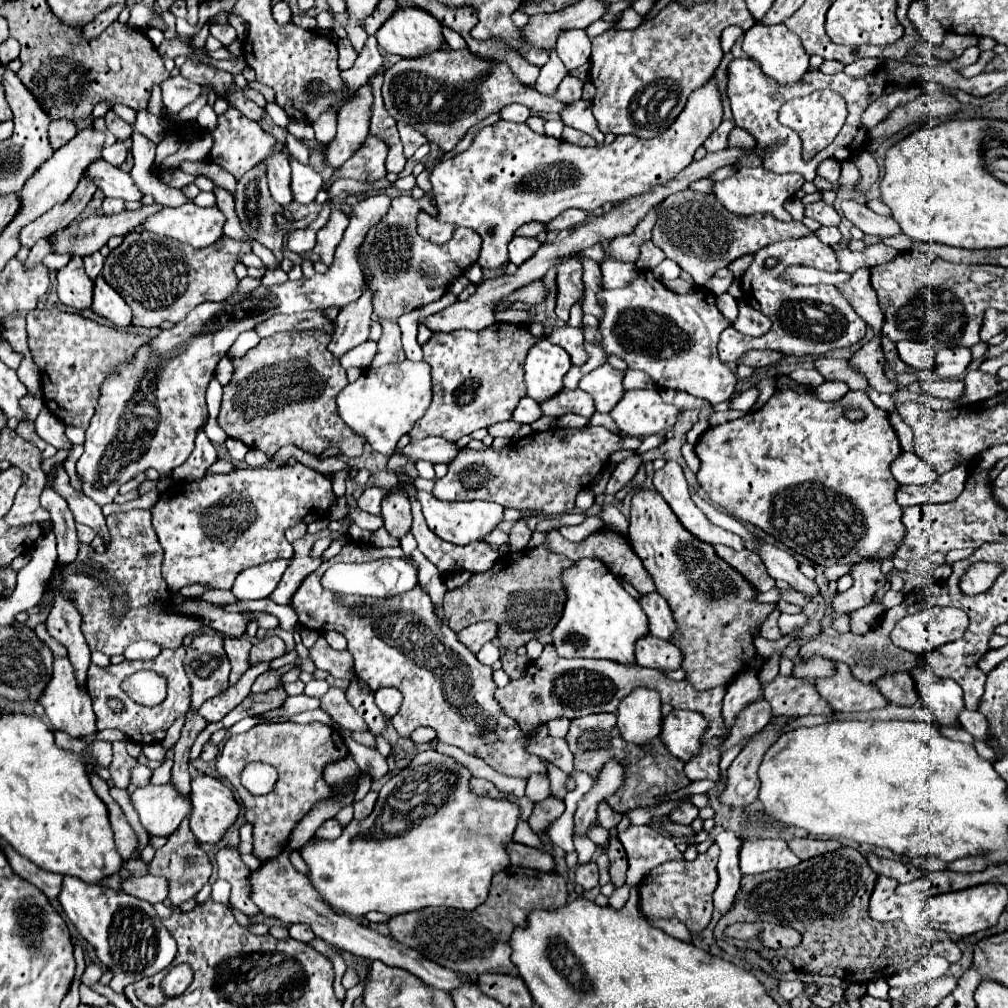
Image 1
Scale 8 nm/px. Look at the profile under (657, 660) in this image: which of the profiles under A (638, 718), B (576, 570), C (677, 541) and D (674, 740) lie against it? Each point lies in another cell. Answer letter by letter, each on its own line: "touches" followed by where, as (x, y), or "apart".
A: apart
B: touches (635, 643)
C: touches (679, 650)
D: apart

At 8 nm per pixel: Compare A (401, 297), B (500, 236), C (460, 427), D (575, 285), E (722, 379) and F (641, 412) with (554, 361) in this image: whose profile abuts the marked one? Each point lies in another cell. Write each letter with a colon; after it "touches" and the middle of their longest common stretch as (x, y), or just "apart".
A: apart
B: apart
C: touches (524, 367)
D: apart
E: touches (565, 374)
F: apart

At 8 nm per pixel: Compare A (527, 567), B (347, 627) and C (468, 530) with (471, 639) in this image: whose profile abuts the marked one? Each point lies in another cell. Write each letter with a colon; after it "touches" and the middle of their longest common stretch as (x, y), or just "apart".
A: touches (480, 622)
B: touches (464, 644)
C: apart

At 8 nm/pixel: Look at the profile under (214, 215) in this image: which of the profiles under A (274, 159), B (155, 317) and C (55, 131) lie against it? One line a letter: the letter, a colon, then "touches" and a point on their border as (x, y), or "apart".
A: apart
B: touches (181, 242)
C: apart

